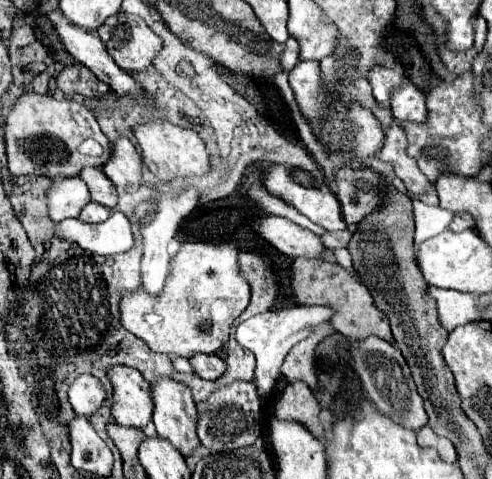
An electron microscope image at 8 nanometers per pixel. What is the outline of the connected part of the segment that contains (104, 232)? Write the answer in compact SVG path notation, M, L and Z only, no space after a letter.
M115 211L107 221L85 223L79 219L63 219L55 223L55 235L63 241L77 243L87 253L115 255L133 247L133 233L123 213Z

